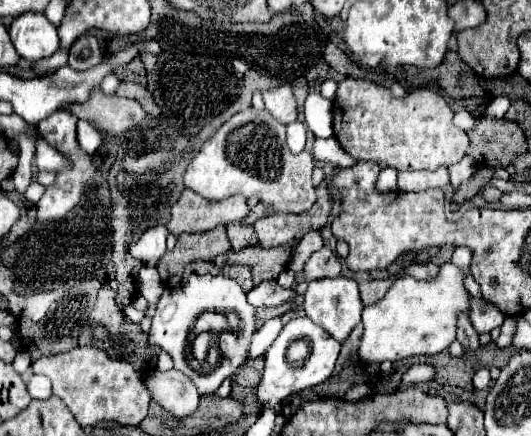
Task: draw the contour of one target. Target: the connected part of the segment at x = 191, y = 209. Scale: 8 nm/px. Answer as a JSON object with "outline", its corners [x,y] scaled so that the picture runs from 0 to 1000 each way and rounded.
{"outline":[[[347,436],[339,459],[324,472],[316,528],[335,541],[343,532],[388,532],[411,514],[452,509],[467,491],[463,459],[460,450],[433,450],[395,463],[362,436]]]}

